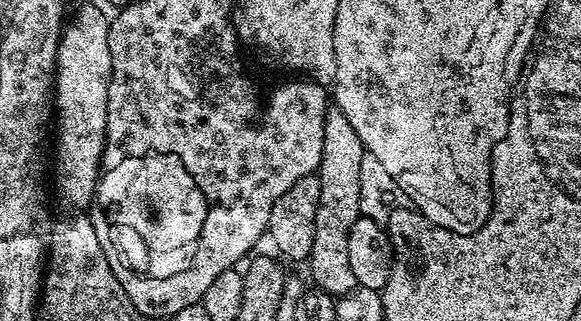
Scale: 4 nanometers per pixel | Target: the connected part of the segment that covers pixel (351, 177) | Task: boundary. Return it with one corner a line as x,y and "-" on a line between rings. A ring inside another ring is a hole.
330,106
325,113
323,125
323,153
317,166
316,178
321,178
317,187
317,207
313,212
313,240
311,253
307,257
309,275
313,278
312,286
328,295
340,297
356,291
355,272
351,270
351,257
347,257
347,233
351,225
360,219
359,169
363,169
363,157
366,155
359,133
351,129
347,117
336,107

